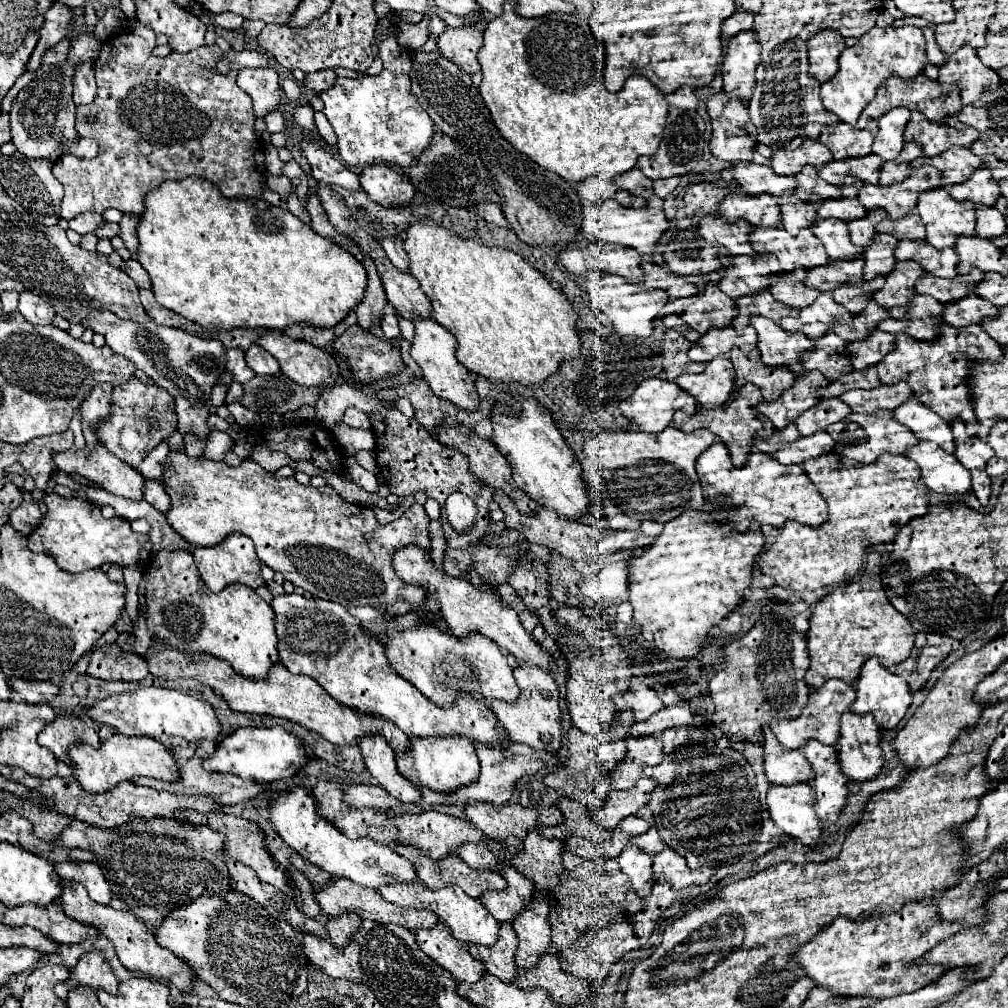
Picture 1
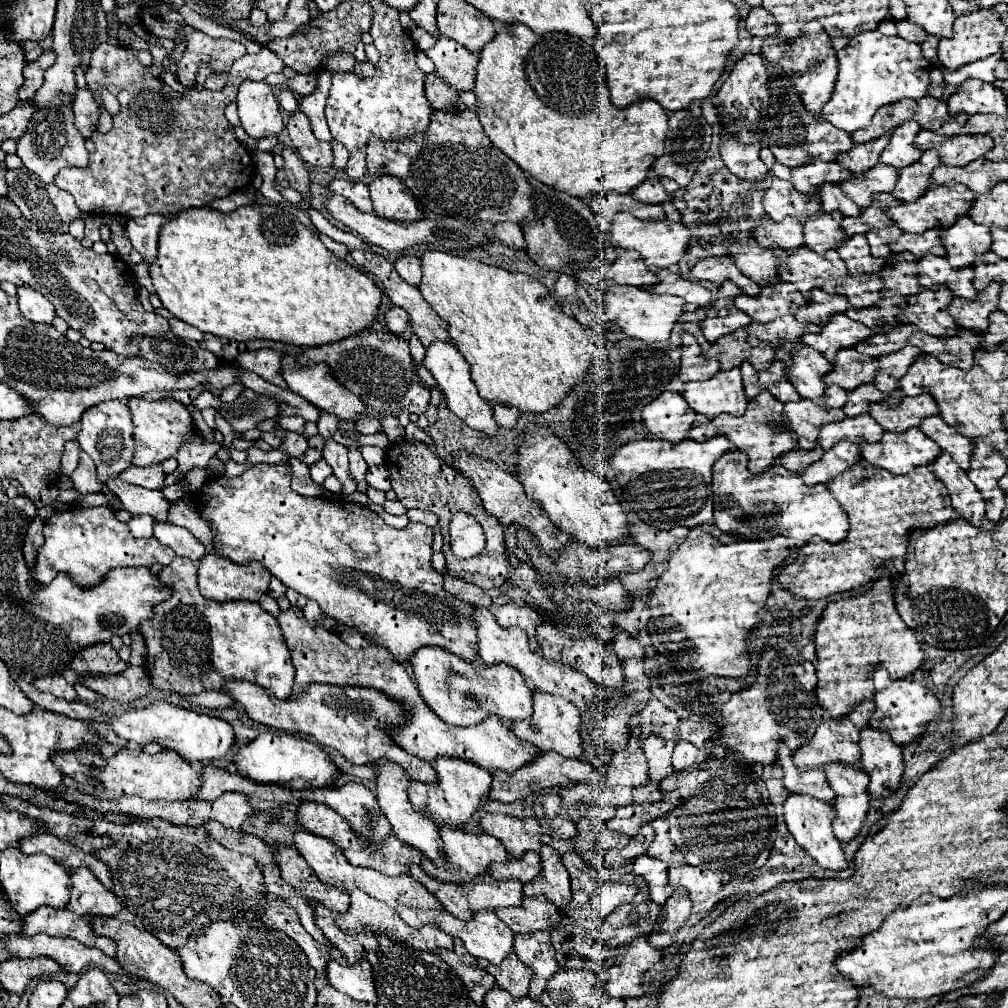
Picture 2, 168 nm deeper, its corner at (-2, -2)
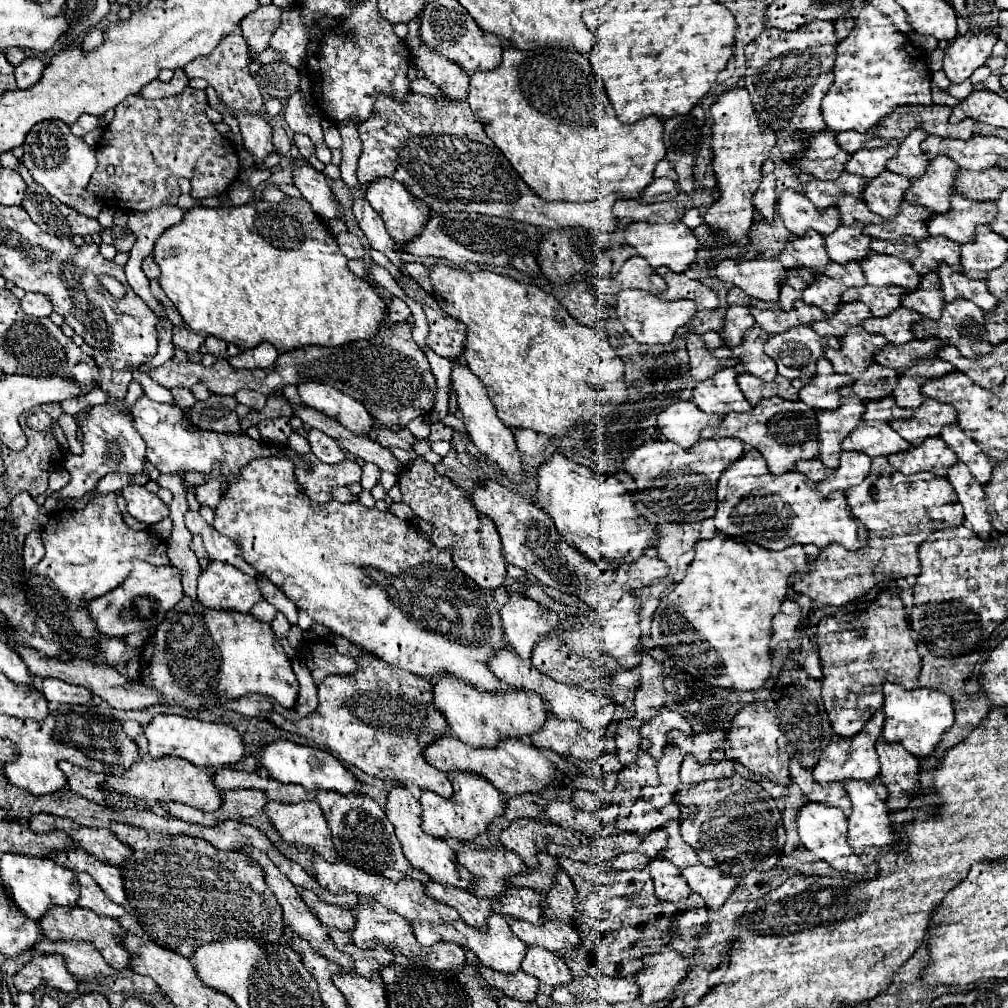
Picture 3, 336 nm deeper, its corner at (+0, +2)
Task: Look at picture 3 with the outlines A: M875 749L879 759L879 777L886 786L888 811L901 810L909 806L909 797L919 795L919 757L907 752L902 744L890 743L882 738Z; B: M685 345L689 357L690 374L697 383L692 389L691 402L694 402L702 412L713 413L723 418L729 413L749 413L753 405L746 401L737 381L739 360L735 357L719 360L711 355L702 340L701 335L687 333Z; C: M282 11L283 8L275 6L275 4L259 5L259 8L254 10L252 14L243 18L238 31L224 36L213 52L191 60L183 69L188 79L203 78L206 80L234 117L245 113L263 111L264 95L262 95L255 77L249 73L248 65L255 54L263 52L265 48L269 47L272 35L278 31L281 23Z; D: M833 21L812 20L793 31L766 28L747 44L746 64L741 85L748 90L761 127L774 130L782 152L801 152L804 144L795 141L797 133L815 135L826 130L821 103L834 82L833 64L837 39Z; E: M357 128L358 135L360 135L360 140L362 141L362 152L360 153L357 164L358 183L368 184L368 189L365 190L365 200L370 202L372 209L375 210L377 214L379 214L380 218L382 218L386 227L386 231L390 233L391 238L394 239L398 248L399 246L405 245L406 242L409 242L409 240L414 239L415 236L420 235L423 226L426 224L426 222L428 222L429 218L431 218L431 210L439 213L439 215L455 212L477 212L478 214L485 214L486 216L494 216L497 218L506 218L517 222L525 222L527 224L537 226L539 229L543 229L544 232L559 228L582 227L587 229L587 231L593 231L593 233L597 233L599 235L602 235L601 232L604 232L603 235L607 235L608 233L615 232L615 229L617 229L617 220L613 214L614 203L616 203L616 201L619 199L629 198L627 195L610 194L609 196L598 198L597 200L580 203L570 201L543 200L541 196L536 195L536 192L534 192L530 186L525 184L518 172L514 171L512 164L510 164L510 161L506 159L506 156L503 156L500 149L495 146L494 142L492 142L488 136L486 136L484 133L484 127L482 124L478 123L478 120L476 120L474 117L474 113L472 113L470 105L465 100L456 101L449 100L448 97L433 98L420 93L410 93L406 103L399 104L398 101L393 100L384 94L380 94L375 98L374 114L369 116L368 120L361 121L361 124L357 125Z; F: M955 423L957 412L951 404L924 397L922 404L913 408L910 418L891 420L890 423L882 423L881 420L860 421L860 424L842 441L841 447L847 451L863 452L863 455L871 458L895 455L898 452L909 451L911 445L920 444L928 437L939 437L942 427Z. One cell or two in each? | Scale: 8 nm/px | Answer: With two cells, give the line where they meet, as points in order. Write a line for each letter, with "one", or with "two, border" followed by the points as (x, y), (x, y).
A: one
B: two, border (736, 368), (734, 366), (722, 367), (709, 377), (697, 381)
C: two, border (238, 29), (247, 45), (248, 52), (252, 56)
D: one
E: two, border (368, 184), (381, 176), (390, 177), (400, 182), (431, 209)
F: two, border (888, 424), (900, 434), (910, 445)

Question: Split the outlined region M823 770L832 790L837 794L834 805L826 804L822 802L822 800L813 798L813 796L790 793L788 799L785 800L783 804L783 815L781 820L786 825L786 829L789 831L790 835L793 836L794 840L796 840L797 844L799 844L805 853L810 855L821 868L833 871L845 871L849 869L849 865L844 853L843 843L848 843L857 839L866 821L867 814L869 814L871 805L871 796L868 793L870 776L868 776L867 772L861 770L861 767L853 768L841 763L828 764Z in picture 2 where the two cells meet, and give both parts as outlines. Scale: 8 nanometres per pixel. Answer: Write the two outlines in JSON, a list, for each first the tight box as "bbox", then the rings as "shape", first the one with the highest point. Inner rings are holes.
[{"bbox":[823,763,871,843],"shape":[[[841,763],[823,768],[836,800],[833,829],[841,843],[857,839],[869,814],[871,796],[868,793],[870,776],[861,767],[849,767]]]},{"bbox":[782,794,849,871],"shape":[[[789,794],[783,804],[782,822],[793,836],[797,844],[803,848],[807,855],[818,863],[821,868],[833,871],[845,871],[849,869],[843,843],[835,836],[833,823],[836,819],[836,811],[833,805],[826,804],[813,796]]]}]

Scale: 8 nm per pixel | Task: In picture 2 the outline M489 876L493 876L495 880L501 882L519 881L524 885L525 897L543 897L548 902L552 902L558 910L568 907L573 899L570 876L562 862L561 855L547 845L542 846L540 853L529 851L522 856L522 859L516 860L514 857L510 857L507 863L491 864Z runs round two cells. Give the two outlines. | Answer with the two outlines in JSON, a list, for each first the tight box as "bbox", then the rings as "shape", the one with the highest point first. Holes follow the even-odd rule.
[{"bbox":[523,845,573,910],"shape":[[[543,845],[539,856],[542,860],[543,874],[523,887],[525,897],[543,897],[552,902],[558,910],[562,910],[568,907],[573,899],[570,876],[561,855],[552,847]]]},{"bbox":[489,851,543,886],"shape":[[[533,851],[526,852],[519,860],[510,857],[507,863],[491,864],[489,869],[489,876],[493,876],[495,880],[501,882],[516,880],[524,886],[532,883],[532,880],[541,874],[543,874],[541,856]]]}]

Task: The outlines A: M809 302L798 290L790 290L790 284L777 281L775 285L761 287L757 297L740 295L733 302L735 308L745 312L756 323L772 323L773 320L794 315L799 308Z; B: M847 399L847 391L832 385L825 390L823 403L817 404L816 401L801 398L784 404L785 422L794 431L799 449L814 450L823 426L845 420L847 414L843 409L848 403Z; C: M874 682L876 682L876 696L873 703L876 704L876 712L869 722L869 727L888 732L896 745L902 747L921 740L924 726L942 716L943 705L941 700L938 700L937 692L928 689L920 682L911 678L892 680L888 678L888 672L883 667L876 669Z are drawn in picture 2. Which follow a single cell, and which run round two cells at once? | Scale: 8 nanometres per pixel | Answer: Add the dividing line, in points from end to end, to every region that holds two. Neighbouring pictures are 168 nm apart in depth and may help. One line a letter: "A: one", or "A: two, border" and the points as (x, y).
A: one
B: one
C: one

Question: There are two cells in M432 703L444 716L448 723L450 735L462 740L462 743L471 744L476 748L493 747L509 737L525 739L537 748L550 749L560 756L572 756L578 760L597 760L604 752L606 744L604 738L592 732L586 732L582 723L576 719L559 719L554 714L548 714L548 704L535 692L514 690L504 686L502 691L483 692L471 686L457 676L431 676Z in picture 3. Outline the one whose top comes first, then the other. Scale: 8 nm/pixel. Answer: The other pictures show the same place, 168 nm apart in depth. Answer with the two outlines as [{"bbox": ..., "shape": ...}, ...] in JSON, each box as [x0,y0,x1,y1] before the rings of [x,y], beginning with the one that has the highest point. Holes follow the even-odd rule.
[{"bbox":[428,673,548,748],"shape":[[[448,673],[428,679],[431,682],[434,707],[444,716],[451,730],[450,735],[459,738],[462,743],[476,748],[493,747],[509,737],[525,739],[546,723],[548,704],[535,692],[514,690],[509,686],[504,686],[502,691],[483,692]]]},{"bbox":[525,714,604,760],"shape":[[[548,714],[545,725],[525,738],[537,748],[550,749],[560,756],[572,756],[578,760],[597,760],[604,752],[604,738],[586,732],[576,719],[559,719]]]}]

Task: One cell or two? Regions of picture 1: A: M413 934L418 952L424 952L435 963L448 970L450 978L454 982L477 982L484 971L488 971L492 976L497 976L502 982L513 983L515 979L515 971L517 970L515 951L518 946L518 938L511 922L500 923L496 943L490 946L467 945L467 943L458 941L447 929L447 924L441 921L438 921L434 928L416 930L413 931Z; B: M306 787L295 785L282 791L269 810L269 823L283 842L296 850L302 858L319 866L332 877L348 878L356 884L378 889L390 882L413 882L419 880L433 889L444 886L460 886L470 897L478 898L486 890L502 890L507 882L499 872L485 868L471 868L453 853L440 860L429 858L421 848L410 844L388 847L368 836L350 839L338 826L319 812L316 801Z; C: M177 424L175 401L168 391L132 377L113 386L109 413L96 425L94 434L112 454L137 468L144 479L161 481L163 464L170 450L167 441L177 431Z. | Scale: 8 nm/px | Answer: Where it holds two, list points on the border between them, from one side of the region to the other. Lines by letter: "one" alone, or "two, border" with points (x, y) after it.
A: two, border (469, 945), (469, 952), (482, 963), (485, 970)
B: two, border (393, 847), (397, 853), (405, 857), (412, 864), (414, 872), (419, 879)
C: two, border (167, 440), (164, 439), (158, 443), (141, 460), (137, 467)

